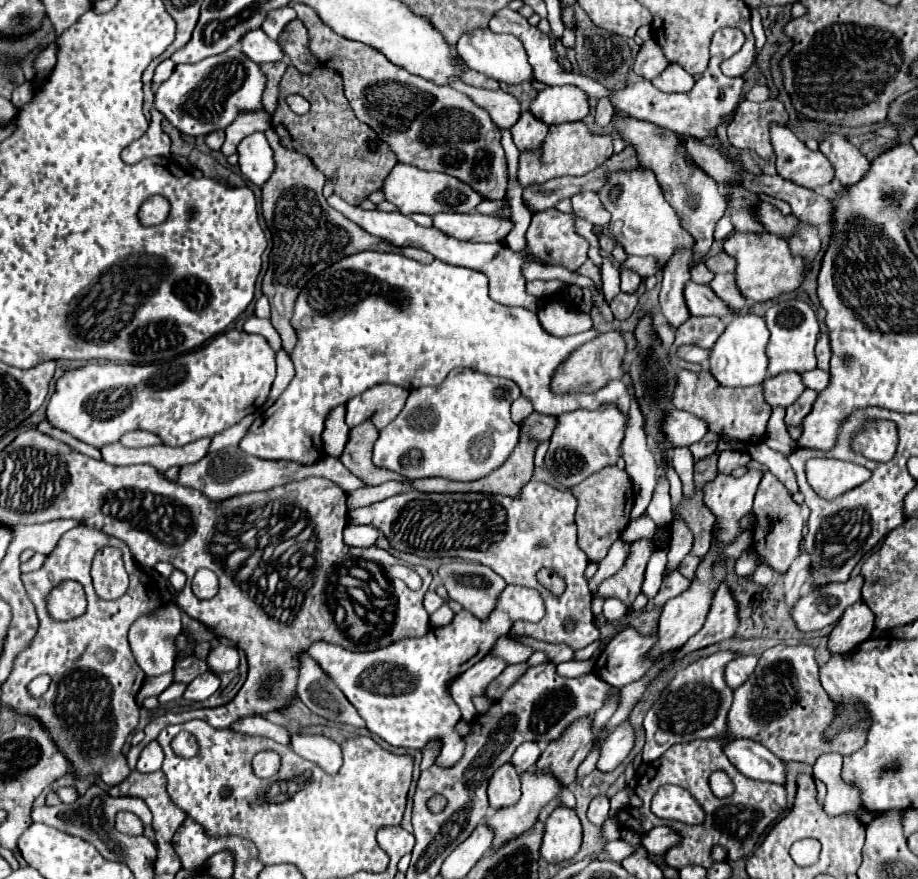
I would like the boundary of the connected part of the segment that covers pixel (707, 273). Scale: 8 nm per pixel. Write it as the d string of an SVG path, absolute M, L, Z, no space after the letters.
M699 262L697 268L693 266L693 270L691 270L691 280L697 282L697 284L709 284L709 282L713 280L713 276L715 276L715 274L713 274L703 262Z

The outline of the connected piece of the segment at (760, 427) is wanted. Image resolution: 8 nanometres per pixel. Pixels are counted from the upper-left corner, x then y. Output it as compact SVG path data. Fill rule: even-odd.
M681 370L677 378L677 386L673 392L673 404L679 410L691 412L697 418L709 422L711 432L719 436L733 436L741 442L757 442L765 436L767 420L771 416L771 406L763 398L763 386L747 386L747 388L725 388L717 384L709 370Z

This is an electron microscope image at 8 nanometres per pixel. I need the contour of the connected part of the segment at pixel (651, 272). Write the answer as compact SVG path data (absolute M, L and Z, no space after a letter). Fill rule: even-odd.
M629 256L629 258L625 260L625 266L637 270L639 276L655 276L655 274L659 272L657 262L655 262L655 260L649 260L649 256L645 256L645 258L643 258L643 256L641 256L641 258Z

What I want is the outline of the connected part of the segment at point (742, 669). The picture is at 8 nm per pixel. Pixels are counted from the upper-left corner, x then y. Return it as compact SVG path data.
M741 656L737 660L733 660L727 670L725 670L725 678L727 678L727 684L735 690L737 686L741 686L749 676L751 672L755 670L757 666L757 660L759 656Z

